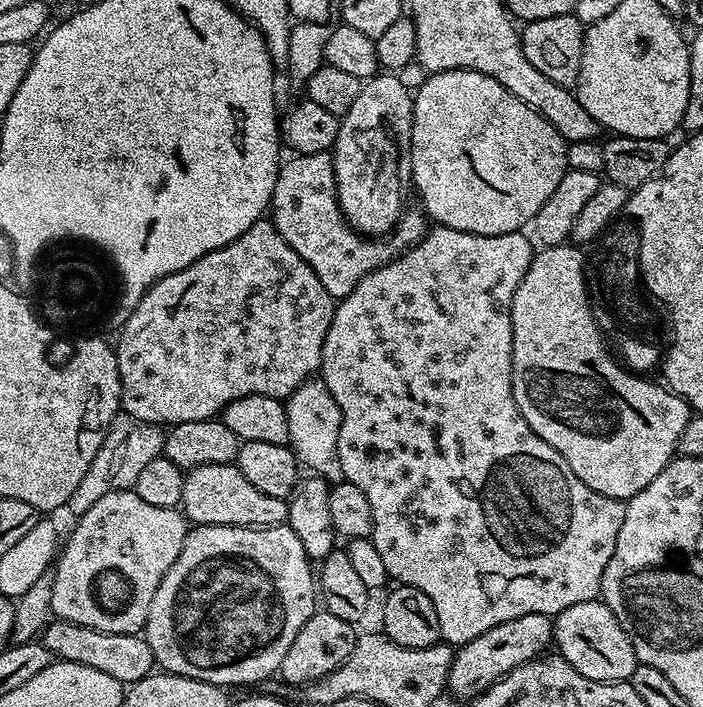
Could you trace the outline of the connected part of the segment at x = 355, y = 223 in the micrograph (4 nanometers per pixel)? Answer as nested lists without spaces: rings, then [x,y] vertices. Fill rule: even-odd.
[[[377,74],[363,81],[354,106],[342,117],[336,144],[330,151],[334,178],[336,179],[336,197],[342,214],[349,226],[361,236],[384,238],[400,222],[406,211],[404,195],[410,192],[412,182],[412,97],[413,93],[399,80],[396,74]]]

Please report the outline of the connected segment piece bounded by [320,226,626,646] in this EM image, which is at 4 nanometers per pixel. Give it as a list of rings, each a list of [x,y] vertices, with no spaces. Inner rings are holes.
[[[429,227],[417,244],[405,248],[390,263],[366,274],[358,286],[354,286],[354,290],[336,304],[330,330],[326,330],[326,342],[322,346],[320,372],[330,394],[334,394],[334,402],[338,402],[341,418],[338,462],[342,462],[345,481],[358,486],[370,501],[370,510],[374,514],[370,539],[378,554],[382,554],[382,563],[389,577],[396,580],[397,585],[405,584],[422,590],[422,594],[434,602],[440,639],[453,646],[470,642],[478,638],[478,634],[486,634],[486,630],[502,626],[502,622],[522,618],[522,614],[555,618],[562,610],[578,606],[578,602],[597,599],[606,562],[610,562],[610,554],[614,554],[614,542],[618,542],[618,530],[622,530],[622,518],[626,518],[625,501],[606,498],[606,494],[590,490],[590,486],[586,486],[586,482],[566,466],[566,458],[530,430],[526,418],[522,418],[518,410],[518,402],[514,402],[512,303],[534,255],[533,241],[528,241],[524,235],[519,231],[483,236],[453,228]]]

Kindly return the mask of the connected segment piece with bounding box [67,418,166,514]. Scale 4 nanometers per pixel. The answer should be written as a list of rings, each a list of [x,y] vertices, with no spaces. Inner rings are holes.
[[[131,418],[113,420],[98,454],[94,454],[94,462],[90,462],[90,470],[86,470],[86,478],[78,482],[78,490],[74,490],[67,507],[79,514],[90,510],[90,506],[94,506],[98,498],[106,498],[106,494],[135,489],[138,473],[162,455],[165,435],[165,429],[159,424],[147,424]]]

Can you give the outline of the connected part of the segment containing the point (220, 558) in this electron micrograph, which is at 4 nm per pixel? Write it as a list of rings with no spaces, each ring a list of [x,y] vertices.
[[[287,523],[275,524],[272,528],[235,528],[217,524],[201,524],[189,531],[174,566],[170,566],[170,570],[162,578],[162,582],[154,594],[154,602],[150,602],[148,621],[143,626],[142,635],[150,646],[153,661],[163,671],[171,675],[185,676],[221,686],[260,684],[267,676],[275,677],[279,673],[282,658],[286,655],[286,650],[290,650],[290,642],[294,642],[298,630],[302,630],[302,626],[306,626],[308,619],[317,610],[318,580],[314,575],[313,561],[308,559],[306,550],[302,550],[302,542],[298,542],[298,534],[294,534],[294,530],[289,528]]]

